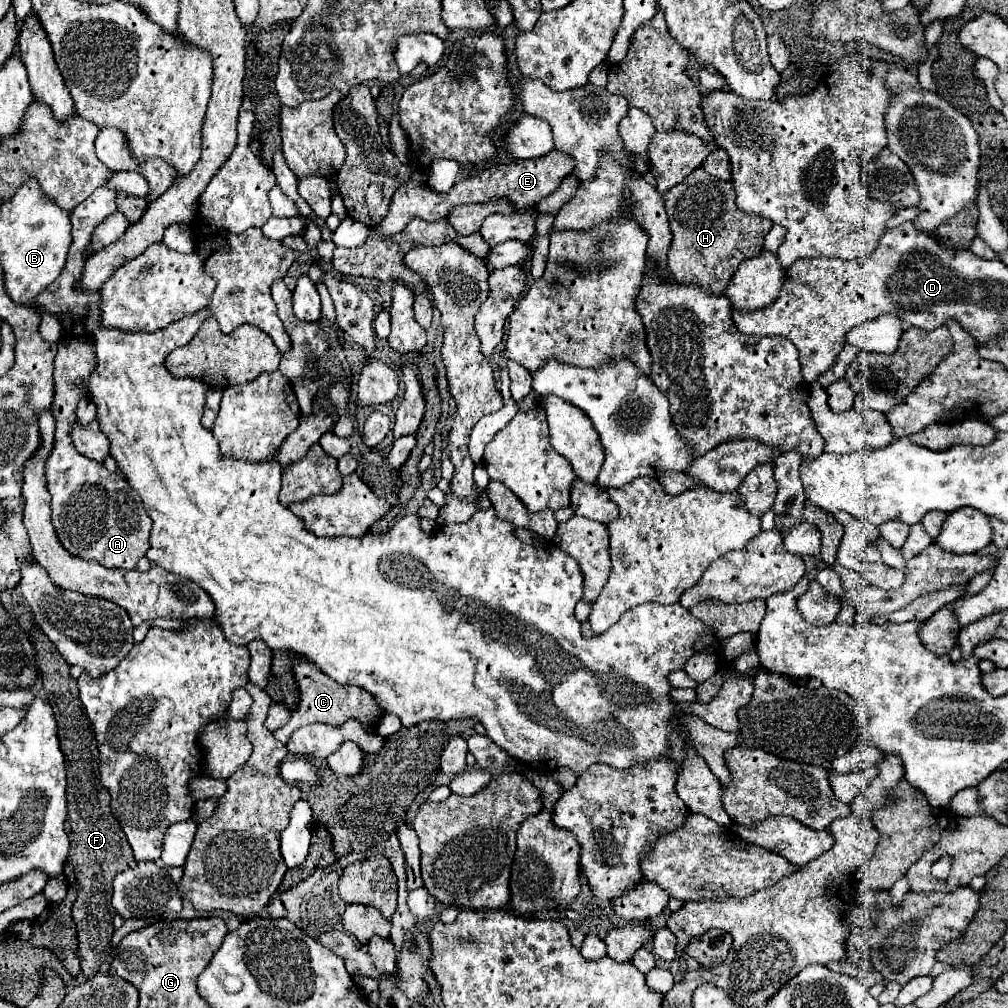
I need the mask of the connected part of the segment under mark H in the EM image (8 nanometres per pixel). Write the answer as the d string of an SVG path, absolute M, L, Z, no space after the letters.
M702 167L694 169L682 183L664 193L674 235L668 251L668 265L676 283L692 283L710 295L722 295L738 265L762 253L764 237L770 231L772 221L738 211L734 197L732 181L718 181Z

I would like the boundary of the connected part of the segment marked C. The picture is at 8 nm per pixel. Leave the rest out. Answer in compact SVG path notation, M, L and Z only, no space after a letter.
M294 659L294 675L296 675L296 681L300 685L300 693L302 693L302 699L296 707L296 711L292 713L288 725L284 725L284 729L276 731L274 735L282 741L282 743L288 743L290 741L290 735L298 729L298 727L304 727L304 725L310 725L310 723L330 723L330 725L340 725L344 723L346 719L350 717L358 717L362 723L366 725L378 725L382 713L380 709L376 707L376 701L374 697L360 689L360 687L350 687L350 685L340 685L332 679L328 679L328 675L324 675L314 663L310 661L302 661L302 659Z

